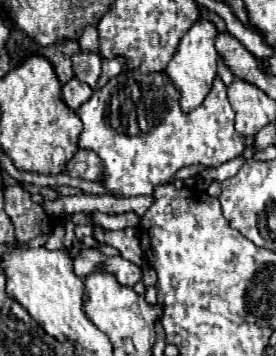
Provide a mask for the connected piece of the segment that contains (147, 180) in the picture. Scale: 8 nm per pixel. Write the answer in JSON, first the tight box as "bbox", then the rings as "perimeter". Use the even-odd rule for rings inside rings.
{"bbox":[77,70,243,198],"perimeter":[[[123,70],[119,76],[111,78],[101,90],[97,90],[91,100],[87,100],[79,110],[77,116],[83,122],[83,132],[79,134],[79,146],[93,150],[103,162],[103,176],[101,184],[113,194],[121,198],[153,194],[159,184],[171,182],[175,172],[183,166],[209,166],[217,168],[227,160],[233,160],[243,154],[243,140],[233,128],[235,112],[227,100],[227,86],[217,76],[213,80],[213,88],[203,100],[201,106],[193,108],[191,112],[181,110],[181,92],[173,84],[173,80],[165,72],[149,72],[143,74],[139,70]]]}

